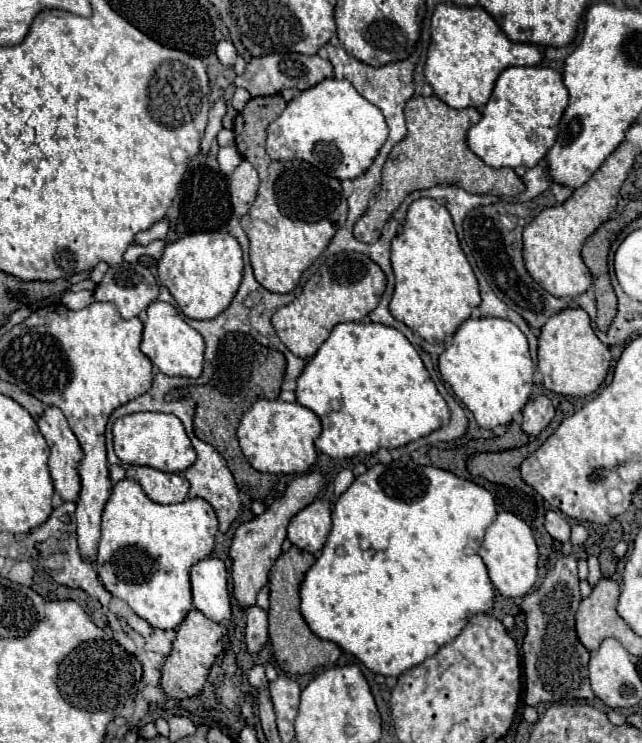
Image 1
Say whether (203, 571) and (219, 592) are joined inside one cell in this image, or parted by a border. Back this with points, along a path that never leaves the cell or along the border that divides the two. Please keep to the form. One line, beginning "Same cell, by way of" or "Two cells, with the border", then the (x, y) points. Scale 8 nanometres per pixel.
Same cell, by way of (212, 581)

